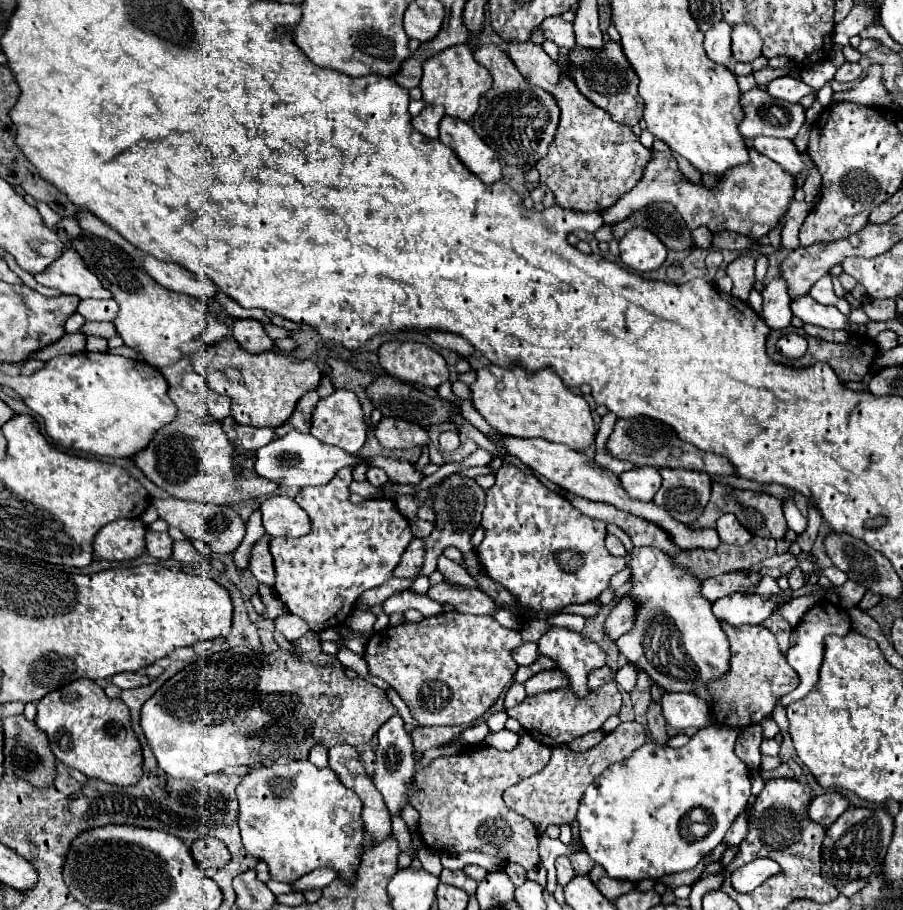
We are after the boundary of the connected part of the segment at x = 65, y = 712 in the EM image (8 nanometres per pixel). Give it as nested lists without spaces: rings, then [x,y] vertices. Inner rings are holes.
[[[92,680],[72,684],[46,694],[38,702],[36,726],[46,732],[52,754],[68,768],[80,770],[88,778],[118,786],[136,784],[142,776],[142,748],[130,726],[130,710],[120,698],[108,698]]]

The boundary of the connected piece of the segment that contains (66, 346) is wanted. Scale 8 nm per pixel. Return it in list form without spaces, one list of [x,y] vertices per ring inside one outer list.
[[[76,332],[76,334],[66,334],[62,340],[38,350],[36,354],[32,354],[32,358],[36,360],[50,360],[54,356],[60,356],[60,354],[78,354],[78,352],[84,352],[84,346],[86,346],[86,338],[84,334]]]

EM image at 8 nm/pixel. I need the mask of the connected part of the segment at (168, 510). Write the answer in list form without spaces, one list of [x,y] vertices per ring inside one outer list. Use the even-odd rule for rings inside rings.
[[[156,498],[156,500],[152,500],[152,506],[156,508],[156,512],[162,520],[166,520],[170,526],[182,530],[188,540],[202,540],[212,548],[212,552],[232,554],[240,546],[244,532],[246,532],[246,524],[242,522],[240,514],[236,510],[232,510],[230,506],[196,504],[196,502],[176,500],[176,498]]]

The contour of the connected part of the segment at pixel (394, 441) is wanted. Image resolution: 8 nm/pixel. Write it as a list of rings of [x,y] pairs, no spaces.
[[[384,418],[378,422],[374,428],[376,438],[384,448],[414,448],[414,446],[424,446],[430,442],[428,432],[412,422],[404,420],[394,420],[394,418]]]

